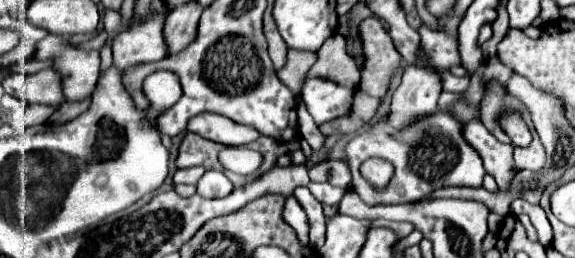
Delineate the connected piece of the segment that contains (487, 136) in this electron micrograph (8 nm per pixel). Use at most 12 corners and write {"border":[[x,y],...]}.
{"border":[[480,121],[462,125],[486,173],[507,190],[518,173],[512,145],[500,143]]}

